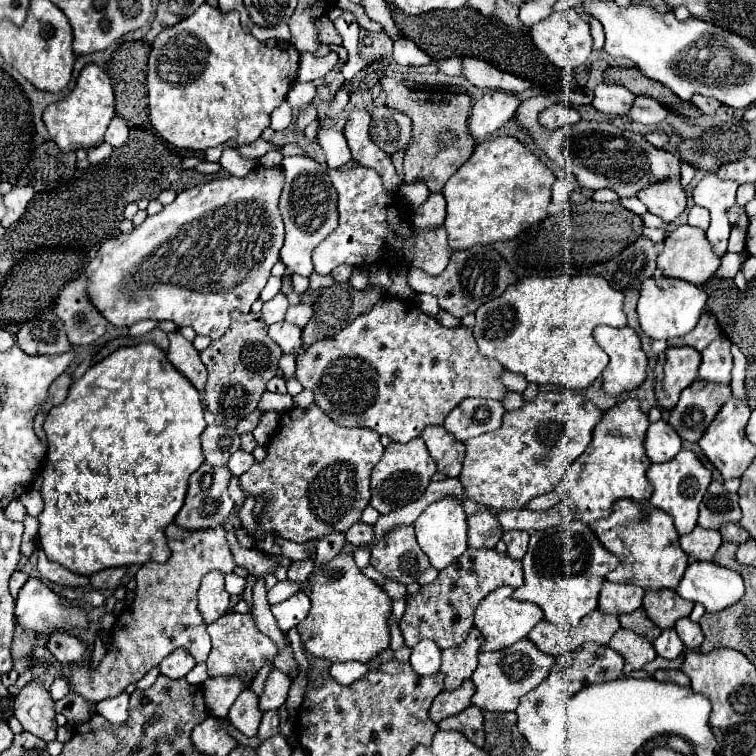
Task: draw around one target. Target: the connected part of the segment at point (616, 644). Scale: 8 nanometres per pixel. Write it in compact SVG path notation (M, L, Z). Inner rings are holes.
M620 629L614 633L610 647L624 657L624 669L622 669L624 677L644 669L644 665L648 665L656 657L656 651L652 649L650 641L626 629Z

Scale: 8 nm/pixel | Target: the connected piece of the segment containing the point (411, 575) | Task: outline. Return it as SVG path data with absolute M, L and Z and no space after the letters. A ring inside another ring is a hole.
M412 525L388 533L388 537L370 551L370 563L382 575L402 585L418 583L418 577L430 567L428 557L414 537Z

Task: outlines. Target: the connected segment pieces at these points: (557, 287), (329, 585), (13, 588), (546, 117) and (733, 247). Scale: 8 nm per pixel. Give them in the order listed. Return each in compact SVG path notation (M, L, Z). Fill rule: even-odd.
M578 275L578 277L528 277L516 285L510 285L498 299L488 301L476 311L476 325L472 329L478 349L484 357L496 359L506 371L524 375L536 385L552 384L566 389L580 390L594 383L608 365L608 355L598 347L592 337L594 327L626 327L626 317L622 311L624 295L610 289L608 281L598 275Z
M336 555L322 567L320 573L316 573L310 601L312 609L308 617L298 625L300 637L306 643L310 655L326 657L332 663L368 663L390 647L392 599L382 587L378 587L358 569L352 555Z
M16 571L16 573L10 577L10 593L12 593L12 597L18 595L20 587L22 587L26 581L28 581L28 575L26 575L24 571Z
M554 105L554 107L548 107L544 109L540 115L538 115L538 121L544 129L548 131L556 131L564 125L576 125L580 121L580 115L576 109L568 107L568 105Z
M732 229L727 251L732 253L742 253L742 251L744 251L744 243L746 243L746 231L744 231L744 229Z

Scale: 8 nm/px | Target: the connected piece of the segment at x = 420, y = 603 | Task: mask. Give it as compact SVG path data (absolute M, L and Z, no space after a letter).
M468 547L456 563L438 573L434 583L420 587L414 595L408 595L406 615L400 625L406 645L414 647L422 639L432 639L440 649L460 647L474 627L476 605L498 587L510 585L512 589L518 589L524 583L522 577L522 563L510 555L500 555L496 549Z

